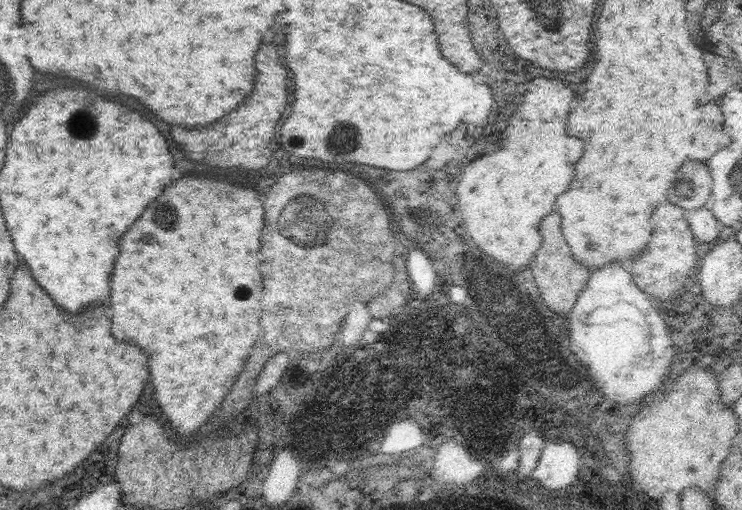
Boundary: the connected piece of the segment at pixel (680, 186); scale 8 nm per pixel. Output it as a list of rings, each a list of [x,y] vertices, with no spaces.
[[[686,162],[670,188],[670,202],[684,210],[699,210],[710,205],[712,198],[712,177],[709,166],[700,162]]]

